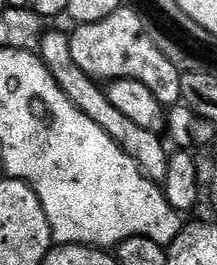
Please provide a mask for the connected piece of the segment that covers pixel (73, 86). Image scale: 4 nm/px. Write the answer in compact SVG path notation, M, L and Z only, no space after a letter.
M47 30L42 36L40 58L48 73L52 73L56 85L64 89L72 105L76 105L76 109L80 109L84 117L92 117L92 121L96 121L96 125L100 125L100 129L104 129L104 133L108 133L108 137L112 137L112 141L116 141L116 145L120 145L120 149L124 149L124 153L128 153L128 157L134 159L144 177L161 184L170 160L168 150L166 151L165 145L162 144L163 136L156 131L140 129L140 125L134 124L129 117L124 117L124 113L120 113L120 109L116 109L116 105L108 101L105 90L95 80L90 79L88 73L80 69L80 65L76 65L76 60L72 58L69 34L65 30L63 32Z

